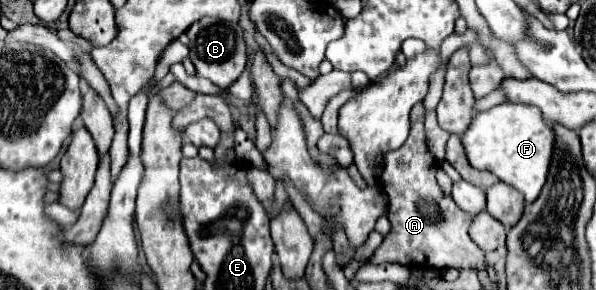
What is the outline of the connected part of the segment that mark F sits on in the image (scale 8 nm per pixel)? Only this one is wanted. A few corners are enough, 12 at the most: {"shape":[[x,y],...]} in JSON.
{"shape":[[538,108],[478,112],[462,136],[476,170],[534,202],[554,130]]}

